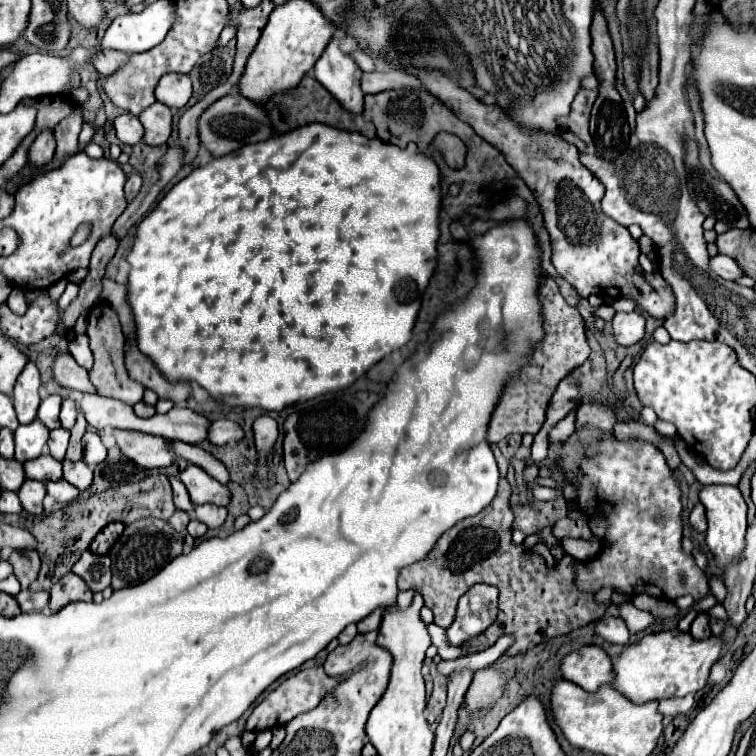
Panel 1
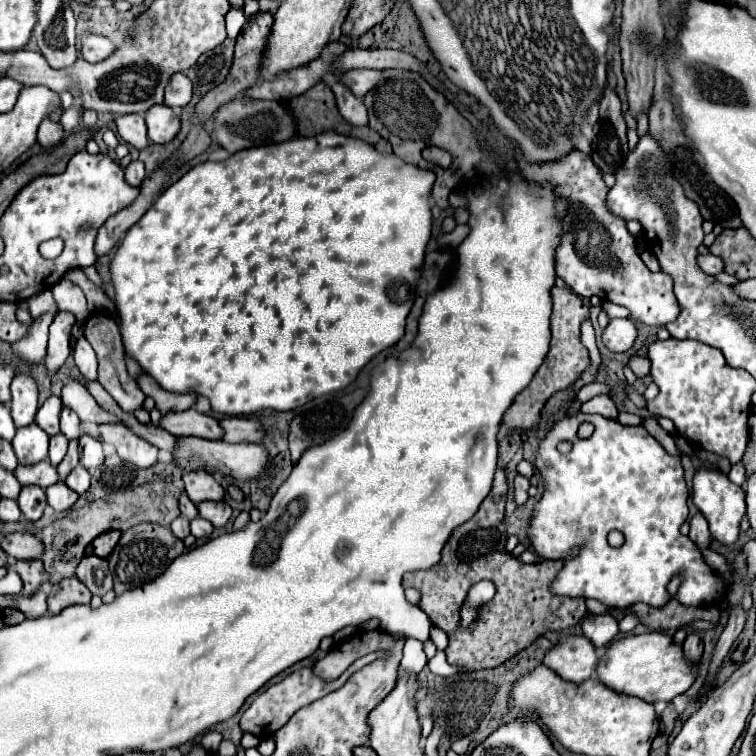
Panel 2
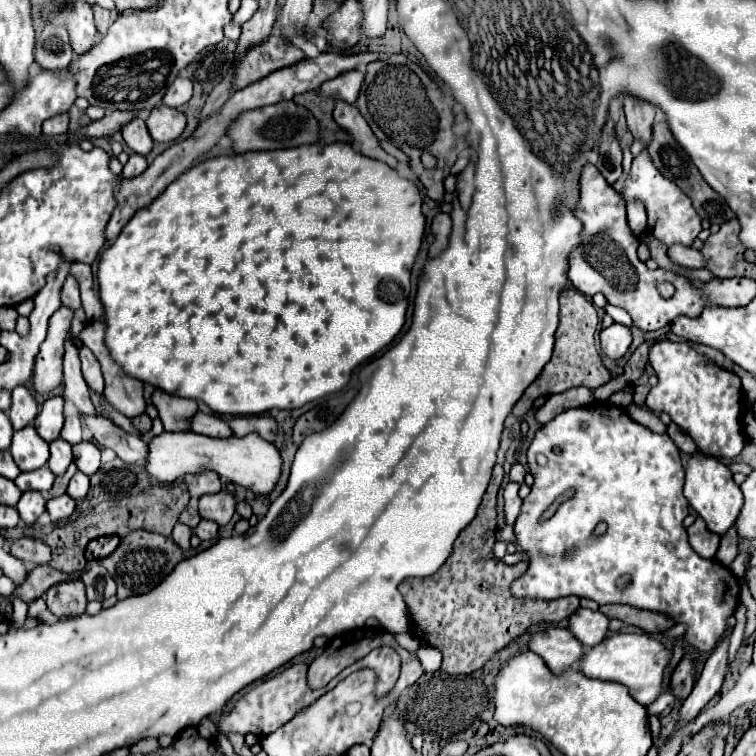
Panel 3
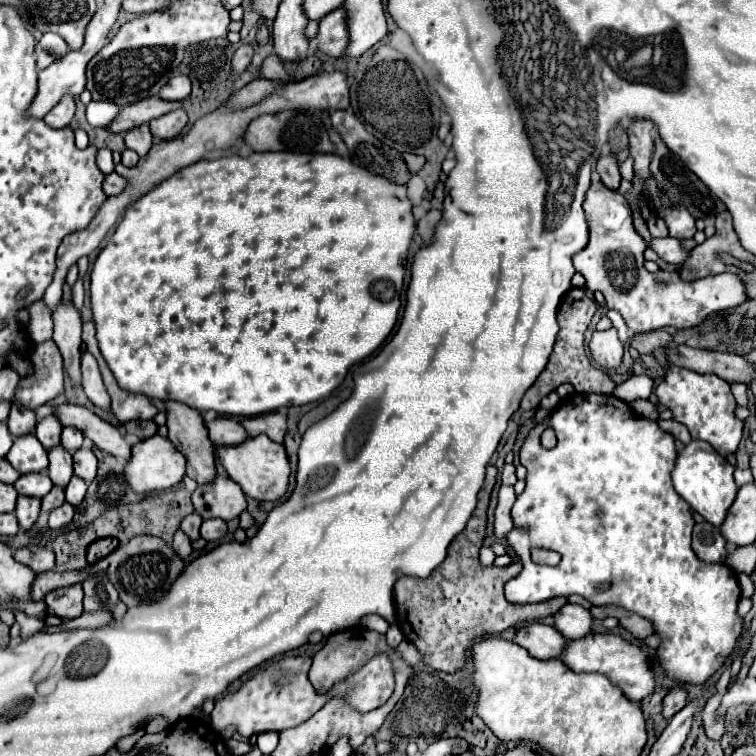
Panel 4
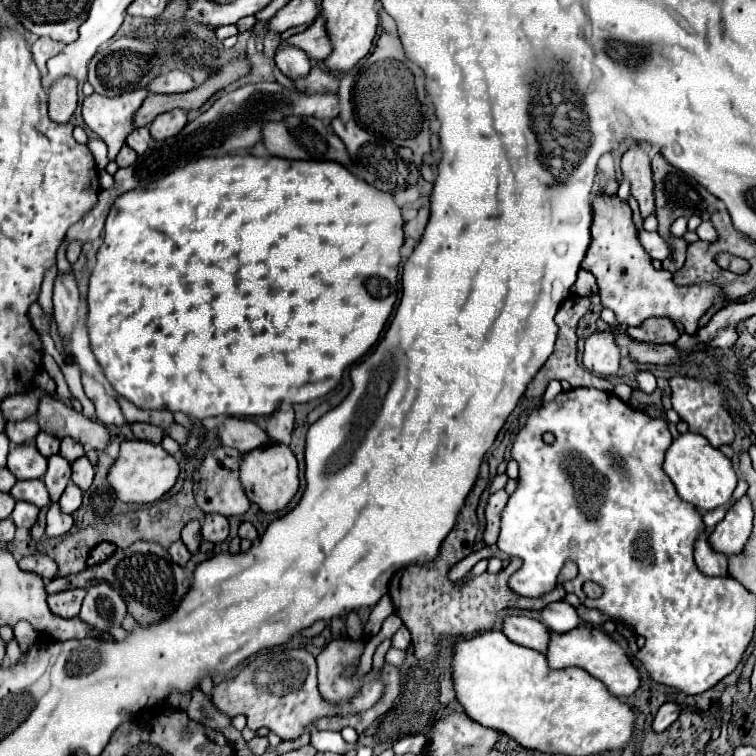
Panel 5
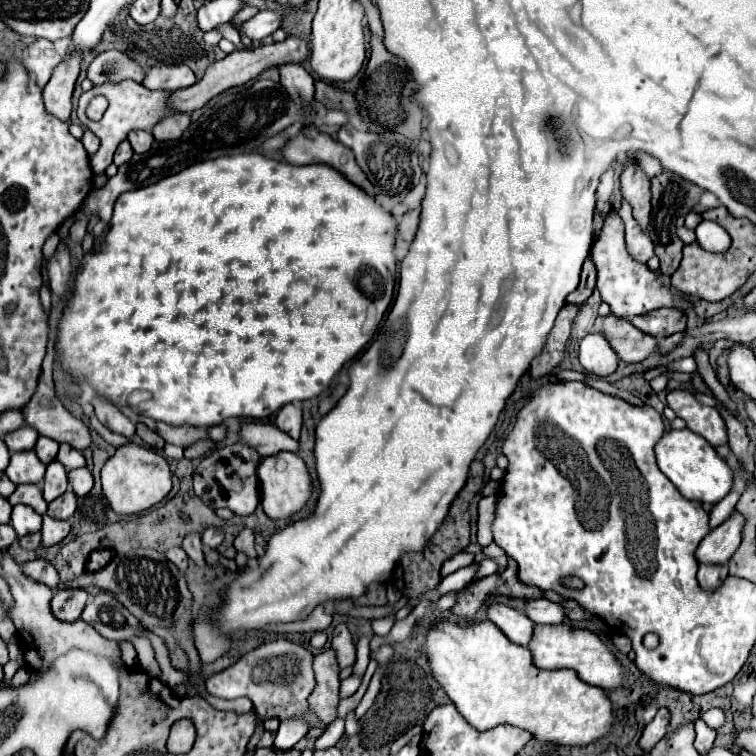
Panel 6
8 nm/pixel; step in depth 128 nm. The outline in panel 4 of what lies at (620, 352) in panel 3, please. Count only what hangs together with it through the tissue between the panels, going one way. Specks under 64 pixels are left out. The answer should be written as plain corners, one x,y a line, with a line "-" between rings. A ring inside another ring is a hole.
616,328
604,330
604,332
594,332
592,340
590,340
590,352
592,358
604,368
618,368
622,362
622,354
624,354
624,344
618,338

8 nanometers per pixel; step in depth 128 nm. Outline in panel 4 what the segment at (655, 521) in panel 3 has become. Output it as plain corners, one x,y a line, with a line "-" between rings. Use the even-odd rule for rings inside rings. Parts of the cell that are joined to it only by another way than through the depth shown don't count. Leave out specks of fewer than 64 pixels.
572,394
570,398
562,398
560,408
556,408
556,412
550,416
548,424
538,424
530,430
528,438
524,440
524,446
520,448
520,464
526,466
528,470
528,478
526,478
526,488
524,492
516,498
514,508
512,508
512,520
514,520
514,528
512,532
508,532
508,546
514,548
514,552
518,554
518,558
522,560
522,572
508,580
506,584
506,598
508,602
514,604
534,604
534,602
546,602
550,598
556,596
570,596
570,594
580,594
586,600
590,600
594,606
602,606
602,604
618,604
624,606
626,610
632,610
648,620
652,620
656,634
662,636
662,644
658,648
658,660
662,664
662,668
666,670
668,676
680,680
680,682
690,682
690,684
704,684
726,660
726,656
734,650
738,638
742,636
742,618
738,618
736,614
736,606
740,600
740,584
736,578
736,572
730,570
726,564
708,564
708,562
700,562
700,558
694,554
694,550
690,548
690,534
692,534
692,526
694,526
694,518
690,512
690,506
686,500
682,500
680,494
674,492
672,488
672,468
674,468
674,460
676,460
676,444
674,438
664,432
658,422
648,420
648,418
640,418
638,414
632,412
632,408
614,398
614,396
606,396
606,394
-
544,428
552,428
556,432
558,444
552,450
546,450
540,444
540,434
544,432
-
598,510
602,510
602,516
598,516
-
518,526
530,526
528,532
520,530
-
530,548
546,548
546,550
554,550
562,556
558,566
538,566
530,560
-
598,584
610,584
608,590
598,590

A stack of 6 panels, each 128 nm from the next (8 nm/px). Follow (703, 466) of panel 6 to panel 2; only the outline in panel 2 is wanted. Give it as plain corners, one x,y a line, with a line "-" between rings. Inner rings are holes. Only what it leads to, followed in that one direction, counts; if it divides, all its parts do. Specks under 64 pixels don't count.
700,468
694,476
694,488
692,488
692,502
698,506
698,510
704,514
704,518
710,524
710,534
720,544
730,546
740,536
740,520
746,514
744,504
744,490
736,484
732,484
720,470
716,468

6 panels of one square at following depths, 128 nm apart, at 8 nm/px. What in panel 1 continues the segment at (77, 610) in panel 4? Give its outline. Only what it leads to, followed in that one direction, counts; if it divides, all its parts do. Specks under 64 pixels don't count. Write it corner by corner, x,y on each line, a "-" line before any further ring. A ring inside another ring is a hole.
68,572
50,590
50,610
58,612
60,608
76,600
92,602
92,590
84,584
84,580
80,580
80,576
76,576
74,572

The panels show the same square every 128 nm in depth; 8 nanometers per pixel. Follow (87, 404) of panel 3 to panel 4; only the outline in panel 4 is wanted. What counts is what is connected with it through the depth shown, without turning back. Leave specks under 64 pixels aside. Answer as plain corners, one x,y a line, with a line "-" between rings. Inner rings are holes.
60,302
60,306
52,314
54,318
54,342
58,344
62,358
64,358
64,370
70,376
72,384
76,388
82,386
82,376
80,376
80,332
82,332
82,320
74,304
66,306

